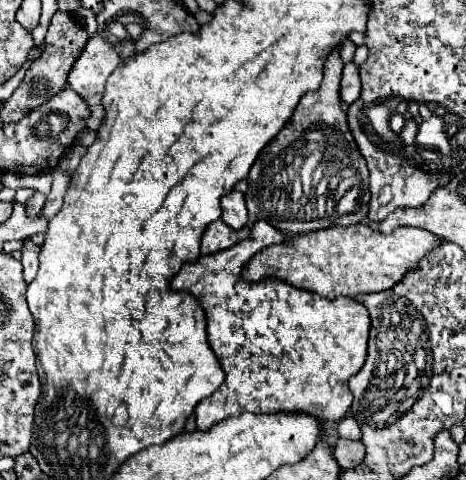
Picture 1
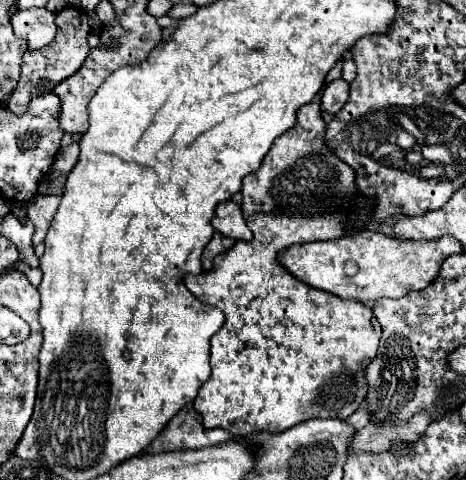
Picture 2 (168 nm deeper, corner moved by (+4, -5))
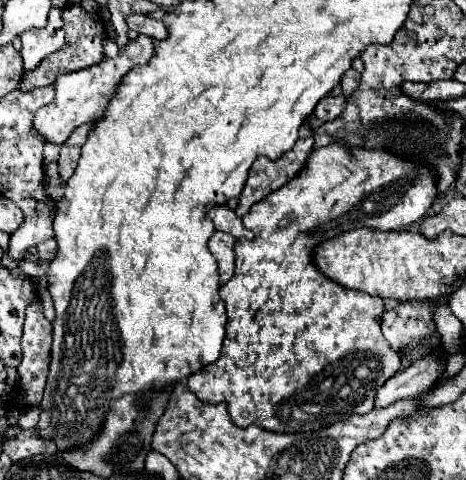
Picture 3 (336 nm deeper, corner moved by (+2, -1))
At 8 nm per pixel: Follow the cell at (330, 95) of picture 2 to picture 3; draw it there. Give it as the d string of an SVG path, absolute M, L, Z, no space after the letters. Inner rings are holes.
M326 96L322 102L318 102L314 114L318 116L318 120L330 122L330 120L336 120L342 114L344 106L346 106L344 96Z

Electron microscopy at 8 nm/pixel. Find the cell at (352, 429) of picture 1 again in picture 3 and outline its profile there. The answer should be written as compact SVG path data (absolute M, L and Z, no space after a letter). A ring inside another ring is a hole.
M420 358L414 364L410 364L406 370L400 370L394 378L390 378L376 394L376 408L390 406L398 398L406 398L418 392L424 392L442 372L444 372L442 360L436 362L436 358Z

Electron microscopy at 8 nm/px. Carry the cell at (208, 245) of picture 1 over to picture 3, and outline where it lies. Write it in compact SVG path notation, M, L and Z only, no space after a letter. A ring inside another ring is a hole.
M214 232L214 236L208 242L212 256L218 260L220 284L226 284L234 276L234 244L236 238L224 232Z

